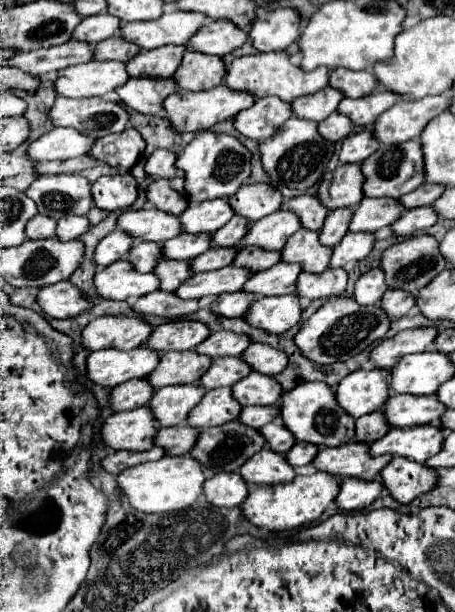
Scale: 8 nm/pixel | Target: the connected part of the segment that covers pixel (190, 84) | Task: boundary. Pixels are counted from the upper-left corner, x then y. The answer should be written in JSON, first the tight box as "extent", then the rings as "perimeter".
{"extent":[173,52,225,90],"perimeter":[[[185,52],[179,68],[173,74],[177,90],[209,90],[223,82],[225,64],[219,56]]]}

